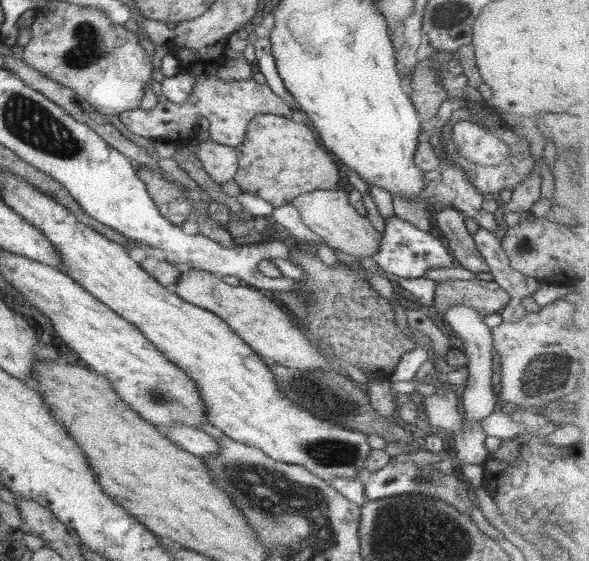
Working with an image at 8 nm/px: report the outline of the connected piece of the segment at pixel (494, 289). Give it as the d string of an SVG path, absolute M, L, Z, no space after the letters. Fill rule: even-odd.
M442 280L435 284L431 306L443 315L448 307L464 305L484 317L500 312L509 301L509 295L492 280Z

